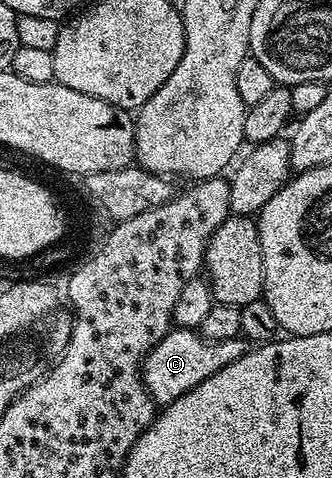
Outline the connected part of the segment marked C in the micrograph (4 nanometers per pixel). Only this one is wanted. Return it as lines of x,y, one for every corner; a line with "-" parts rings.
173,328
141,359
141,378
154,403
166,406
189,392
191,388
203,384
207,376
215,376
219,368
227,368
227,364
239,360
246,349
247,343
240,336
222,342
209,342
202,338
196,329

